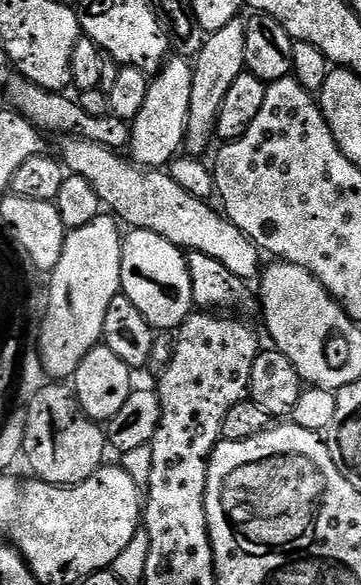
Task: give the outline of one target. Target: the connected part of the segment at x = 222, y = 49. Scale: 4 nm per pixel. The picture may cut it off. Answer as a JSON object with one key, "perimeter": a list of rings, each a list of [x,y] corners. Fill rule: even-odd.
{"perimeter":[[[244,18],[232,19],[223,29],[212,32],[206,38],[203,49],[193,63],[193,85],[191,87],[191,109],[185,130],[184,150],[190,156],[201,157],[212,143],[215,143],[217,124],[231,85],[235,77],[246,74],[245,54],[247,53],[247,27]]]}

